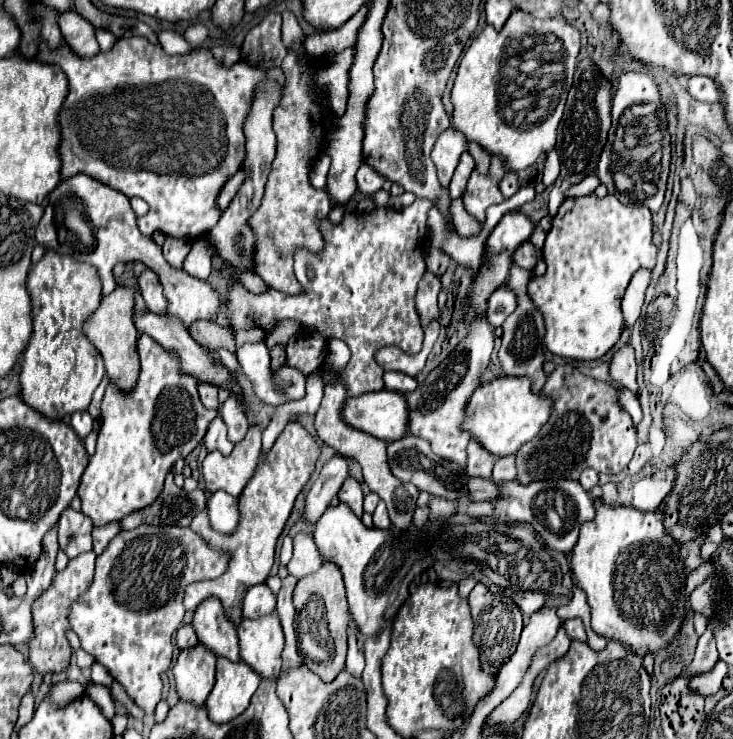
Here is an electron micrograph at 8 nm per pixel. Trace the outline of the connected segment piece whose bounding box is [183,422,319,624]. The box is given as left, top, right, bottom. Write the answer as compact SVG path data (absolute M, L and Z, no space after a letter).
M289 422L285 426L285 430L281 432L281 436L277 438L275 446L269 450L265 462L257 464L253 478L247 482L245 490L239 496L239 524L237 524L237 528L231 534L221 534L211 528L207 507L199 512L199 516L191 522L191 528L197 534L201 532L201 536L207 538L215 548L219 548L219 550L227 548L227 552L231 552L231 562L223 576L219 576L215 580L199 580L185 588L183 604L187 610L195 610L195 606L199 606L205 598L217 598L217 600L221 600L223 610L233 624L239 624L243 620L241 600L245 598L245 592L251 586L263 584L267 580L269 570L273 566L277 538L283 532L283 526L289 518L289 512L293 508L297 494L311 478L317 458L319 458L319 448L317 448L315 440L309 436L309 432L305 428L301 428L299 422Z

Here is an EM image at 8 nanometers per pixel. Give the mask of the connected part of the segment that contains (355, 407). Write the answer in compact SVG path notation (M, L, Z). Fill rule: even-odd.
M381 390L347 398L343 422L379 440L391 442L407 432L407 402L401 392Z

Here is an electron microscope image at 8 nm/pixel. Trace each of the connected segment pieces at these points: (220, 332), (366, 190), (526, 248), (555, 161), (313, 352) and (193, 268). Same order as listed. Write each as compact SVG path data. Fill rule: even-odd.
M197 320L189 326L189 332L195 340L199 340L199 344L203 344L205 348L209 348L211 352L215 352L217 348L225 346L232 353L236 351L236 343L233 340L233 334L229 328L223 328L211 320Z
M361 164L359 172L357 172L357 186L359 186L361 194L365 194L365 196L375 194L377 190L381 190L383 182L385 182L385 178L381 174L377 174L371 166Z
M523 242L513 254L513 264L517 264L519 268L525 268L525 270L533 270L533 266L539 258L541 258L541 250L537 250L531 242Z
M551 150L547 154L547 162L545 162L545 168L543 168L543 184L551 186L557 176L559 176L559 156L557 156L555 150Z
M297 334L293 342L287 344L287 366L293 366L307 376L323 364L325 348L327 344L319 334Z
M195 240L191 252L187 254L187 258L183 262L183 270L199 280L207 280L211 268L213 268L211 252L209 252L205 240Z

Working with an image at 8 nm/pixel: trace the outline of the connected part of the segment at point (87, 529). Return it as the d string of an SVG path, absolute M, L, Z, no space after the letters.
M65 508L57 526L59 526L59 548L63 548L67 558L75 558L93 548L91 540L93 522L83 512Z

